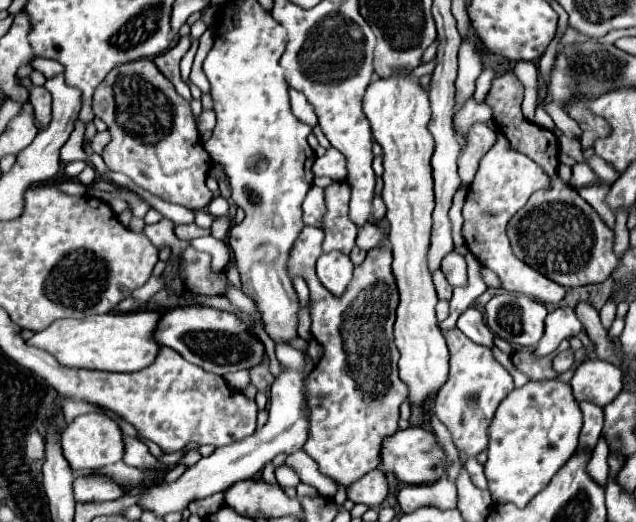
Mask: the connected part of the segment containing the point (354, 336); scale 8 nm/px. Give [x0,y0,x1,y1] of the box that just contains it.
[288,226,408,488]

